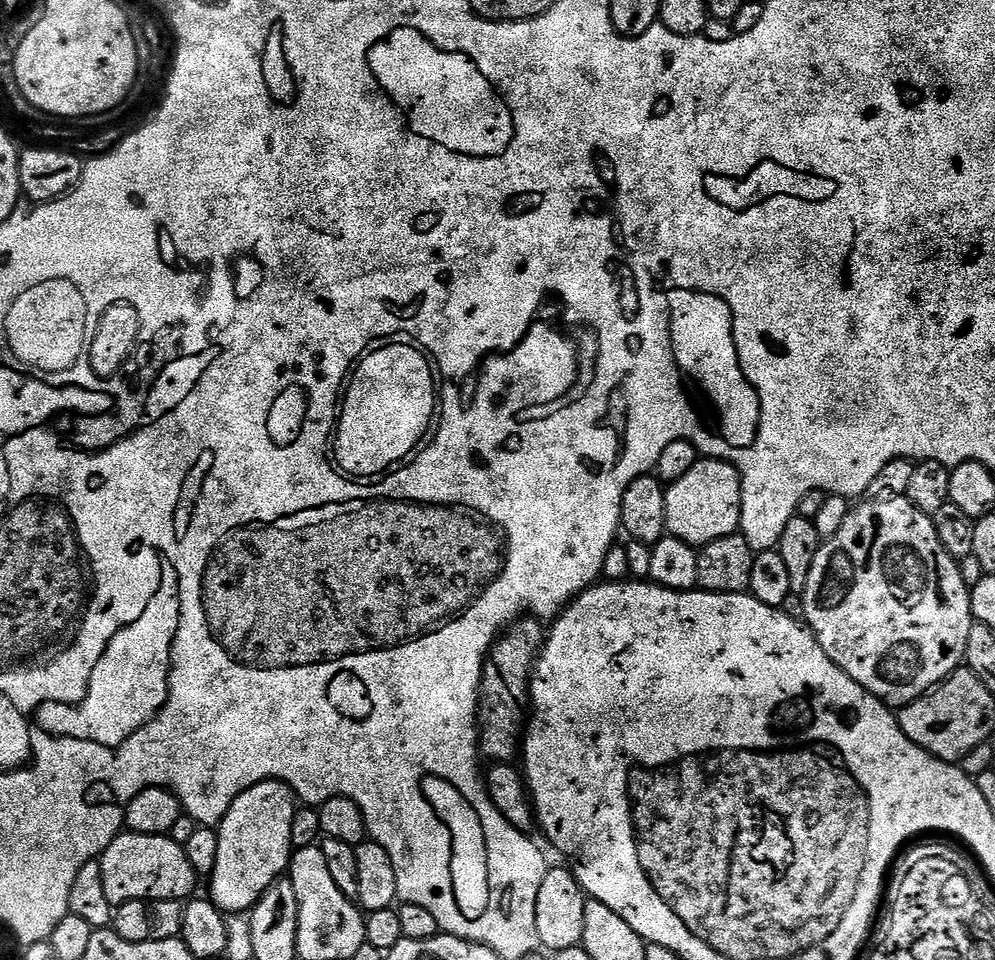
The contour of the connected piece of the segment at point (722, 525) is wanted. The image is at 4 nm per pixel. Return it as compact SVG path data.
M697 459L686 475L666 488L668 532L693 546L703 546L718 538L737 535L741 510L740 475L733 464L724 460Z

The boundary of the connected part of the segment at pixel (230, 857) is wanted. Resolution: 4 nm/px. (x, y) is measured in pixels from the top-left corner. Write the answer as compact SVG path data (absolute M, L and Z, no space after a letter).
M263 780L246 790L230 806L218 825L218 862L210 877L210 900L224 914L244 914L274 881L289 871L292 863L290 825L298 807L298 797L281 780Z

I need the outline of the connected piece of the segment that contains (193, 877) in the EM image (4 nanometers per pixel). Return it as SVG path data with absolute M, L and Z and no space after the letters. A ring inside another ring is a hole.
M125 831L123 834L117 836L114 842L110 842L110 846L104 851L103 856L99 857L99 861L102 866L102 883L106 890L106 898L110 898L110 902L114 906L122 902L130 902L131 900L146 900L149 902L154 900L178 900L184 902L193 895L191 892L195 890L196 883L198 883L198 877L194 870L194 866L190 866L190 858L186 858L186 854L184 853L184 845L174 842L169 835L147 836L146 834Z

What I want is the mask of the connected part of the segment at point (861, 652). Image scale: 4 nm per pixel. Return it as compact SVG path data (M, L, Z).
M903 496L893 500L868 500L860 503L864 504L858 505L857 508L855 505L838 532L833 537L825 539L820 545L818 554L814 558L814 566L810 566L810 578L806 582L806 590L802 594L805 616L803 619L807 627L811 628L813 636L820 643L825 654L850 679L862 685L869 697L882 700L888 706L912 704L943 684L965 663L966 642L970 638L970 630L974 623L970 606L972 593L962 578L958 561L950 554L946 554L946 548L942 546L942 542L938 542L938 530L934 530L932 518L922 510L918 510L918 506L914 506Z

